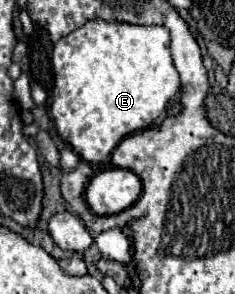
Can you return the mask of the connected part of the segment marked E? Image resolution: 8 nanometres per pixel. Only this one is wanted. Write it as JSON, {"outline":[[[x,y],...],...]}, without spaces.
{"outline":[[[93,20],[69,36],[63,36],[53,48],[51,62],[55,72],[55,88],[49,112],[57,132],[65,142],[71,144],[73,152],[79,154],[81,160],[95,168],[95,174],[85,188],[85,200],[91,212],[97,216],[119,214],[141,194],[141,180],[133,172],[113,168],[109,164],[111,152],[125,136],[151,126],[165,110],[167,102],[179,92],[179,74],[169,52],[169,30],[165,26],[133,26]]]}

